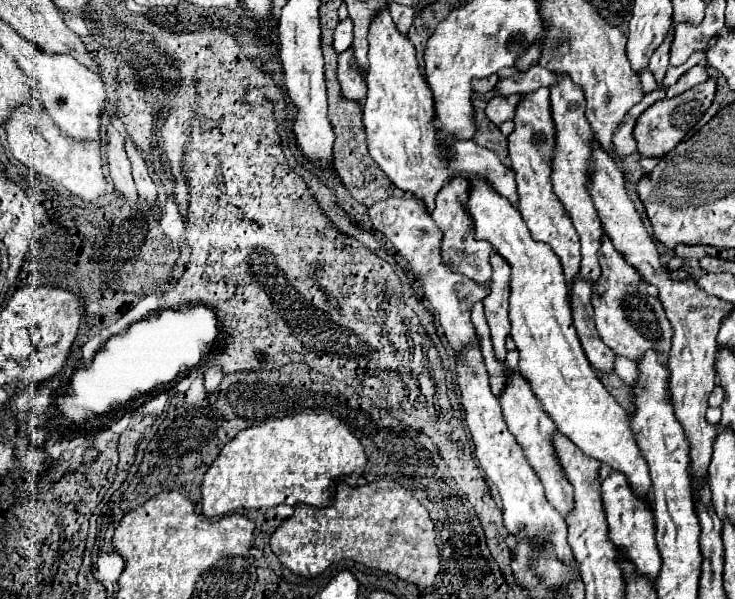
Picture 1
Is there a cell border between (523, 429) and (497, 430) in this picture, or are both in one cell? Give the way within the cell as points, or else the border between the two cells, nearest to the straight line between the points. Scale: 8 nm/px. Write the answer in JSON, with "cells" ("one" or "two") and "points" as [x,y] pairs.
{"cells":"two","points":[[499,399],[507,428],[511,431],[511,434],[515,435],[516,441],[523,447],[527,460],[530,462],[532,469],[539,475],[541,481]]}

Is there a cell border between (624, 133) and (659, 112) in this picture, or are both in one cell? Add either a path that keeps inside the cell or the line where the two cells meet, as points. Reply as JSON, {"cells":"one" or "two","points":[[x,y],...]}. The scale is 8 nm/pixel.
{"cells":"two","points":[[637,153],[637,143],[633,138],[633,130],[635,129],[637,118],[649,106],[652,106],[659,100],[664,100],[666,97]]}

